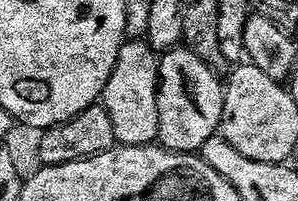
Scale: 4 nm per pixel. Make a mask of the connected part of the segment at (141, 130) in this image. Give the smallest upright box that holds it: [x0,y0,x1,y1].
[101,39,159,145]

